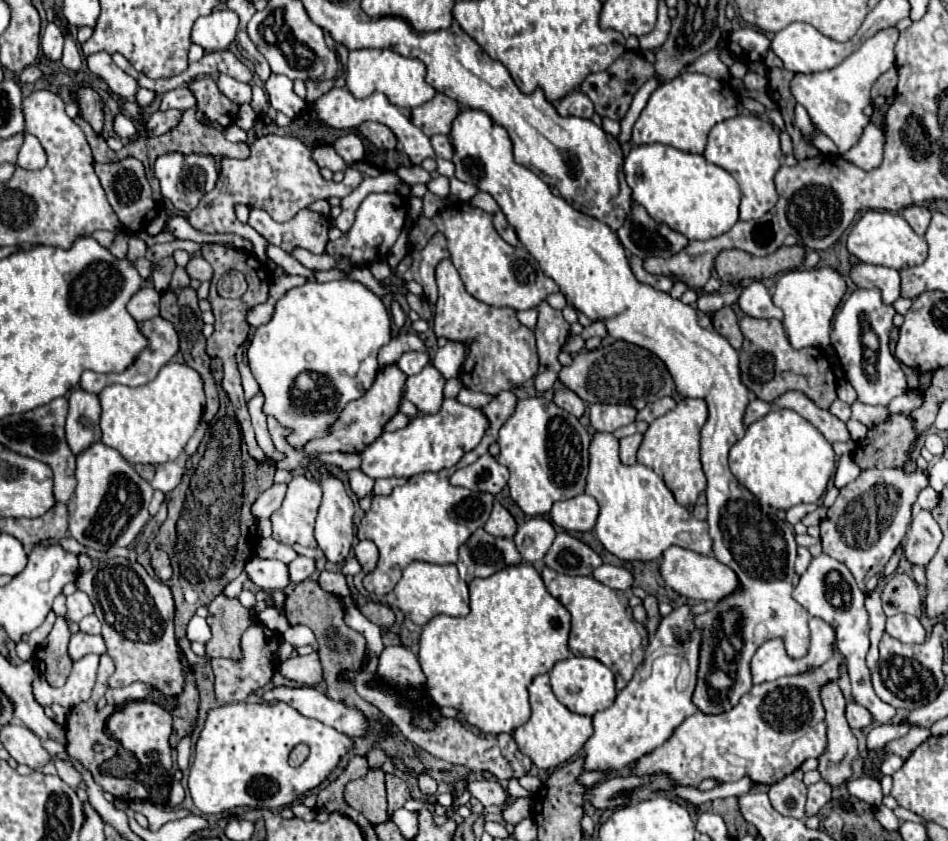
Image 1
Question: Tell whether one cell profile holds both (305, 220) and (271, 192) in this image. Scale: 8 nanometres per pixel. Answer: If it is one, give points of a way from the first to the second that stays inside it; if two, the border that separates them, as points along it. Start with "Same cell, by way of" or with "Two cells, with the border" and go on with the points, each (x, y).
Two cells, with the border (250, 208), (259, 207), (267, 211), (272, 216), (272, 219), (279, 222), (289, 221), (302, 209), (308, 208)

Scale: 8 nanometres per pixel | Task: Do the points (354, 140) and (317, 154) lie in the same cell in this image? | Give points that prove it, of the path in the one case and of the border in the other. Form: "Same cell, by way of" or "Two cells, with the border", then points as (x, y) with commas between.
Two cells, with the border (332, 146), (336, 150), (336, 153), (349, 166)

